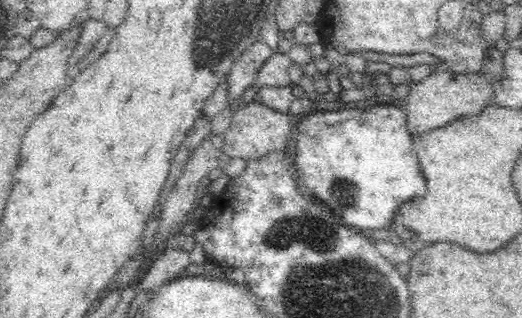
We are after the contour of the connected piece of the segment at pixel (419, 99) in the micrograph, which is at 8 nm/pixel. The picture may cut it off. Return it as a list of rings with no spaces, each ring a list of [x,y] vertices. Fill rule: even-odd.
[[[489,48],[485,53],[482,66],[476,72],[455,73],[443,67],[418,82],[410,83],[406,97],[396,103],[403,110],[406,130],[412,136],[446,126],[459,116],[477,113],[482,107],[492,104],[491,84],[501,75],[502,53],[496,48]]]

